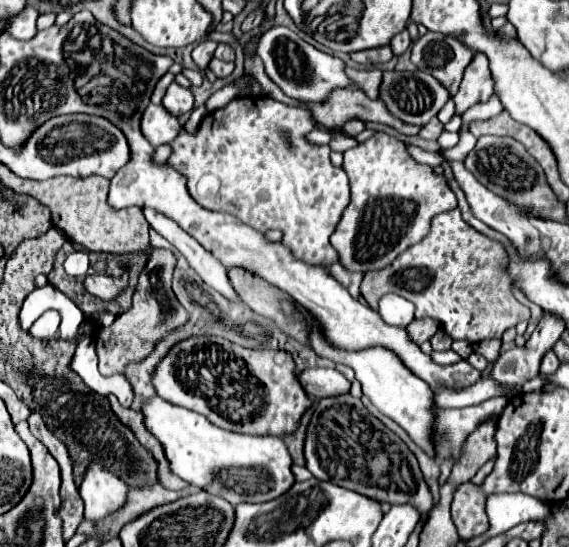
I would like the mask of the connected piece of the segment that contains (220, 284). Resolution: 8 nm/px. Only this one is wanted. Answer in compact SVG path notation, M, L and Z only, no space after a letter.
M147 208L143 210L147 222L151 224L151 228L155 232L159 232L165 240L169 240L189 262L189 266L203 278L203 282L207 286L211 286L213 290L221 292L223 296L235 300L237 292L233 290L229 278L227 278L227 268L211 254L207 252L193 236L189 236L175 220L167 218L165 214Z

